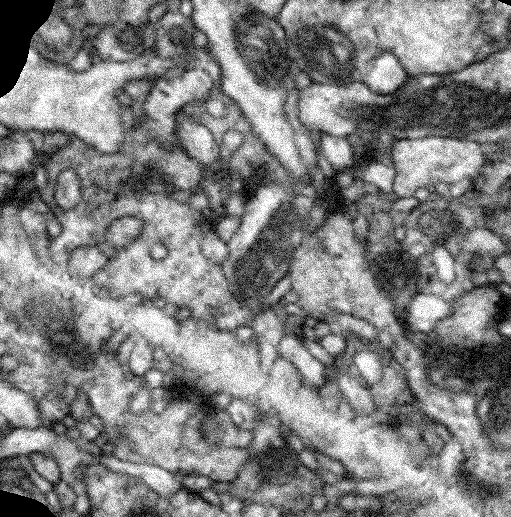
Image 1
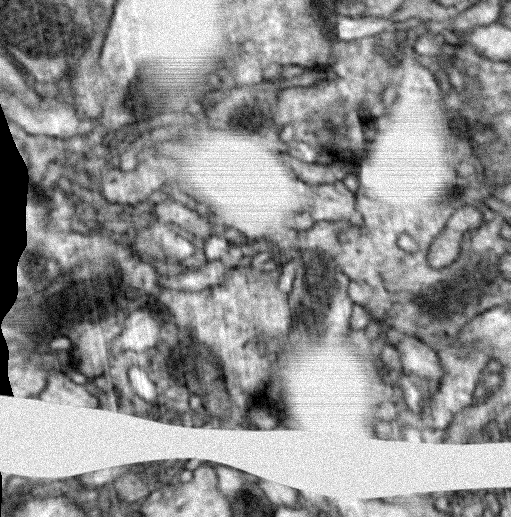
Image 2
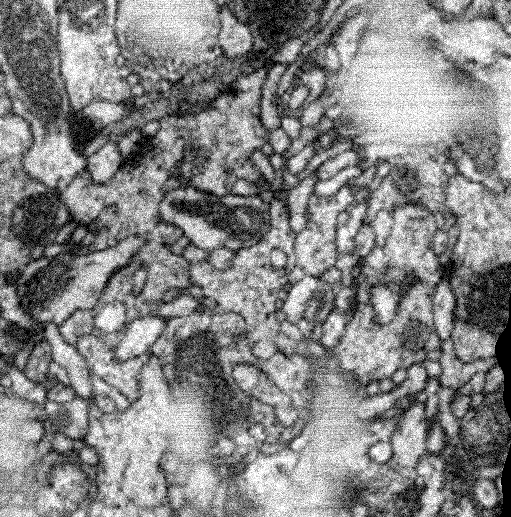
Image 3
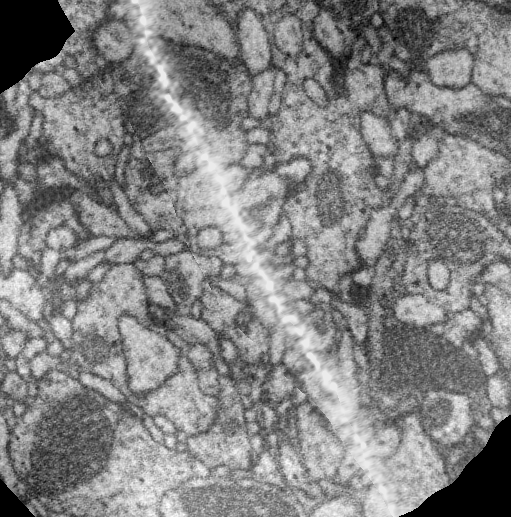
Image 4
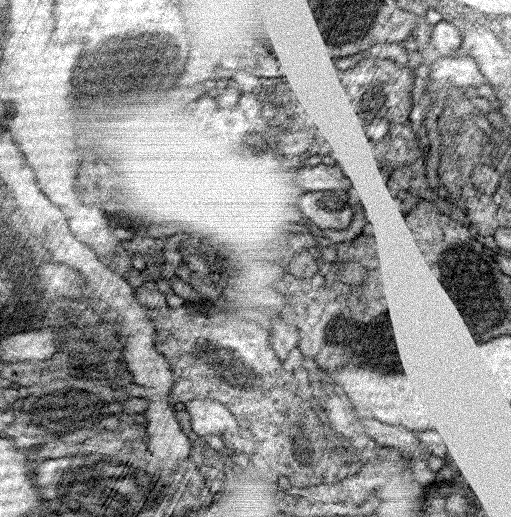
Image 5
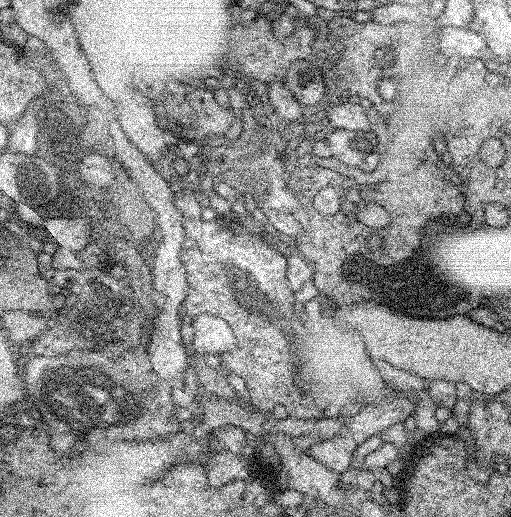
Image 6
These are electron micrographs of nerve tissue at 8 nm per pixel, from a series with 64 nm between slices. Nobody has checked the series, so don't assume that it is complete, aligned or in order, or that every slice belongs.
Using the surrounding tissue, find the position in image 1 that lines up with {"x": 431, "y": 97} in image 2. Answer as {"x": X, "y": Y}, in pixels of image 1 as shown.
{"x": 99, "y": 388}

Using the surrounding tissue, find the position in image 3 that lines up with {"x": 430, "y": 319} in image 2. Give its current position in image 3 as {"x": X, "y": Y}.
{"x": 178, "y": 352}

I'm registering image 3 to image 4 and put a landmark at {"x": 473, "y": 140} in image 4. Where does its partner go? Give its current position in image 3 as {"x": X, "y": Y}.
{"x": 59, "y": 80}

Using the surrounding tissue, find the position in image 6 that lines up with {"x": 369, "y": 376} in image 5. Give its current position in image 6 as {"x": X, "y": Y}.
{"x": 385, "y": 318}

